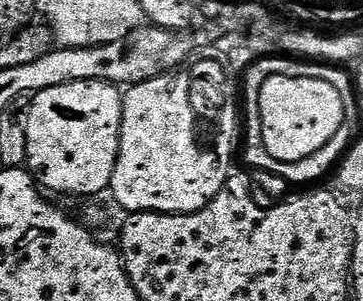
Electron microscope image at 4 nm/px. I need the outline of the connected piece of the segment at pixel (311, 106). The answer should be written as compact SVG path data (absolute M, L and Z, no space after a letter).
M279 75L267 79L267 83L263 83L263 91L259 91L259 115L263 119L263 143L265 150L269 152L270 158L274 161L307 161L316 158L320 154L321 148L327 143L331 143L338 133L342 132L343 126L347 116L347 110L343 99L339 95L339 91L335 87L331 87L331 83L323 83L321 77L288 77L287 75Z

